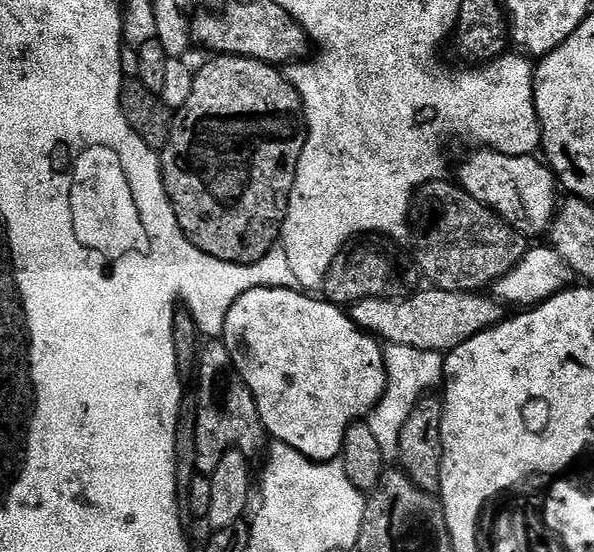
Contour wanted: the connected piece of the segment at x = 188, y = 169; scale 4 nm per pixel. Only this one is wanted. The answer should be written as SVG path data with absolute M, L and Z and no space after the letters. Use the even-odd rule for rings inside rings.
M218 54L210 63L205 63L201 68L196 68L193 76L193 88L191 89L191 97L187 97L187 101L182 107L176 108L173 119L173 128L169 131L169 140L165 143L165 148L160 148L159 162L161 165L161 180L165 183L165 192L169 195L169 203L173 206L173 212L177 218L177 223L181 226L181 232L189 238L200 251L207 253L211 257L215 257L219 261L227 261L228 263L254 263L265 256L268 251L278 242L279 232L285 217L285 209L289 201L289 193L293 189L293 178L297 172L297 158L301 156L301 144L303 142L303 108L299 93L289 84L289 80L274 64L264 63L258 59L248 59L242 55L222 55ZM225 151L225 163L229 167L233 167L233 171L237 174L237 199L233 199L230 203L225 203L229 199L229 195L225 191L221 191L221 171L217 166L220 165L221 159L217 154Z

